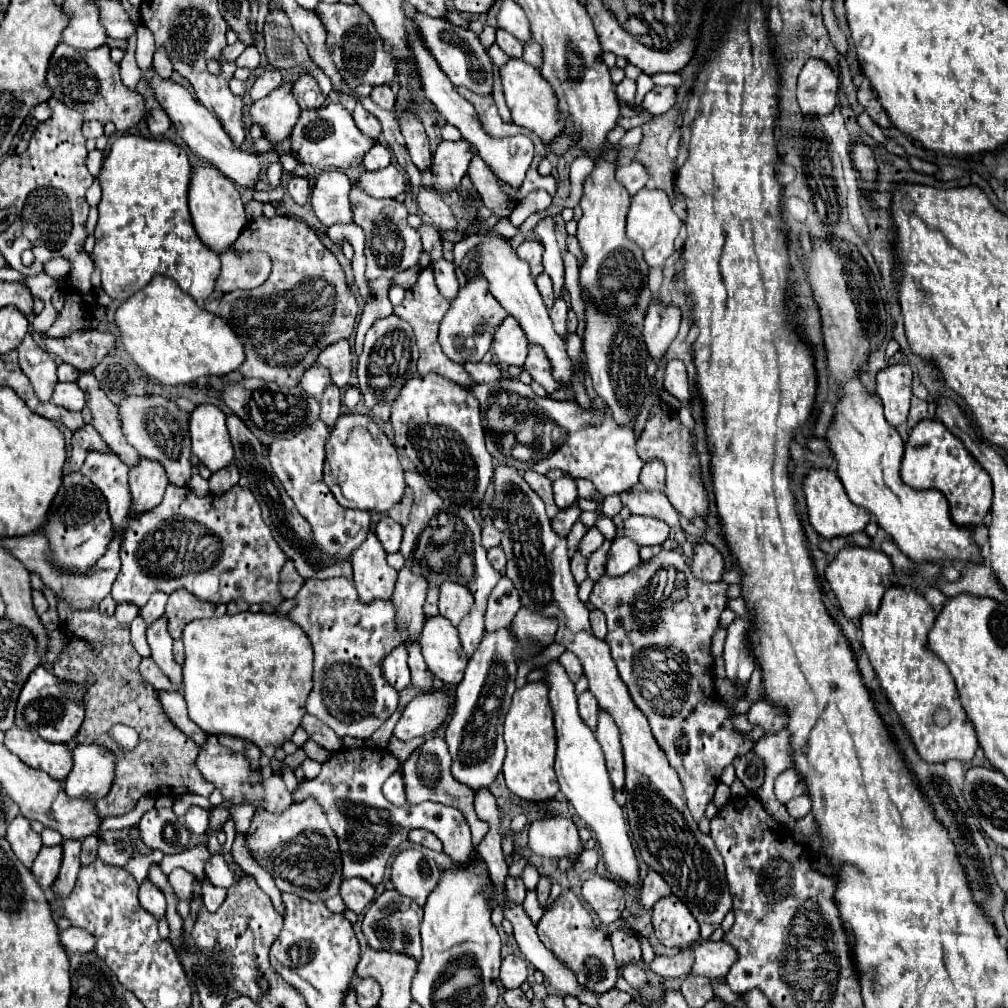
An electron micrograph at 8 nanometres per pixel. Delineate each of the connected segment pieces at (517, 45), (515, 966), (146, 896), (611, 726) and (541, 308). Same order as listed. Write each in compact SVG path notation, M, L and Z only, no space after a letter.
M496 36L496 44L498 44L510 58L522 58L522 42L520 42L520 40L498 40L498 36Z
M506 956L502 960L502 968L500 968L500 982L504 988L520 988L522 982L526 982L528 970L526 970L526 962L522 956Z
M148 878L140 884L140 906L144 906L144 910L154 914L156 918L164 916L164 912L166 912L164 894Z
M598 710L598 728L594 734L596 734L598 744L602 746L604 756L606 756L606 768L608 768L612 786L614 786L614 790L620 790L624 786L622 746L620 746L620 736L618 736L616 724L604 710Z
M482 228L480 232L486 234L486 238L480 242L480 272L490 282L490 292L496 296L496 300L502 304L502 308L518 320L526 338L544 348L546 356L552 364L552 376L560 382L560 386L570 388L572 386L572 376L574 376L572 360L566 354L564 340L552 328L548 308L544 306L544 302L540 298L540 292L534 284L534 278L530 276L528 264L520 262L520 258L516 258L516 252L510 248L510 242L504 240L502 234L498 234L494 228Z

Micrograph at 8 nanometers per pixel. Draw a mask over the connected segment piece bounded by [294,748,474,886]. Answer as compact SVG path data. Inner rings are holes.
M358 748L331 754L322 772L312 780L302 780L294 792L294 800L300 802L310 794L320 802L324 812L328 814L328 822L340 840L342 862L344 862L344 878L364 878L372 886L376 886L382 876L388 858L392 852L406 840L408 830L424 828L434 832L442 844L444 852L456 862L468 862L474 846L470 842L470 828L464 814L452 806L444 806L438 802L422 802L422 804L404 804L402 808L392 806L384 794L382 784L390 774L400 768L400 762L387 750L378 748ZM378 812L378 818L370 818Z

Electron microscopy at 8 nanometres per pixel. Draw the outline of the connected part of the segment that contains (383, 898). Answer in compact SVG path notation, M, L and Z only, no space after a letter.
M384 890L366 910L364 914L364 922L362 922L362 932L368 940L368 946L372 950L390 950L390 952L402 952L402 954L410 954L412 958L420 960L418 948L420 948L420 922L422 914L420 908L406 896L398 894L396 890Z

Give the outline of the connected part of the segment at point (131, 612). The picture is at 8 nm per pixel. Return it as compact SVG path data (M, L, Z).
M124 604L124 606L116 606L116 620L122 624L132 624L132 620L138 616L138 606L132 604Z

